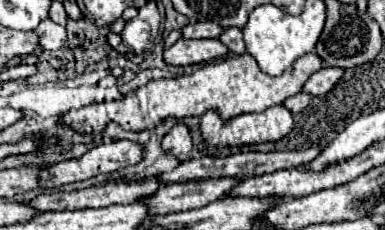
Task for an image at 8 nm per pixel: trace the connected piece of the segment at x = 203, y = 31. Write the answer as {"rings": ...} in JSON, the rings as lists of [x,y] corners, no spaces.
{"rings":[[[195,22],[181,28],[181,38],[217,38],[221,32],[223,28],[213,22]]]}

